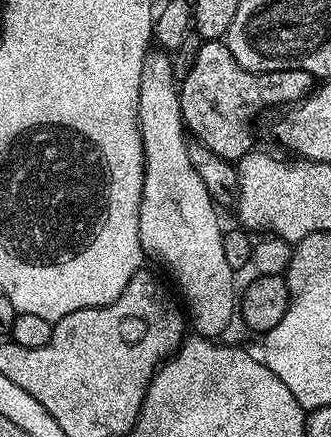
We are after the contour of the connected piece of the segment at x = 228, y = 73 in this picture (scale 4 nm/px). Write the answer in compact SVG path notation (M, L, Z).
M204 41L199 47L199 53L196 54L196 61L193 62L188 77L184 77L180 81L178 100L180 101L184 127L197 142L202 143L218 158L240 161L252 147L250 126L253 125L254 118L261 111L268 110L269 107L284 106L283 108L285 108L287 105L302 102L314 90L315 86L314 76L304 73L300 69L267 71L265 73L244 69L240 65L240 61L236 61L236 57L232 57L225 42Z

